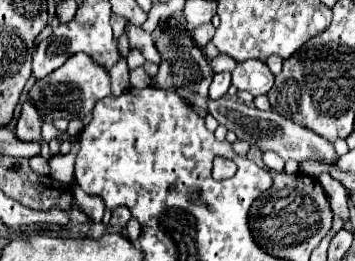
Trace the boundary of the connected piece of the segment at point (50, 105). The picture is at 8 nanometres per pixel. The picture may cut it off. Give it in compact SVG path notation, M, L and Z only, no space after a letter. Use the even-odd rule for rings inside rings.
M76 53L62 67L52 71L50 77L38 79L28 95L46 121L54 121L60 117L68 121L84 119L100 99L110 95L110 77L108 71L104 67L98 67L88 55Z

